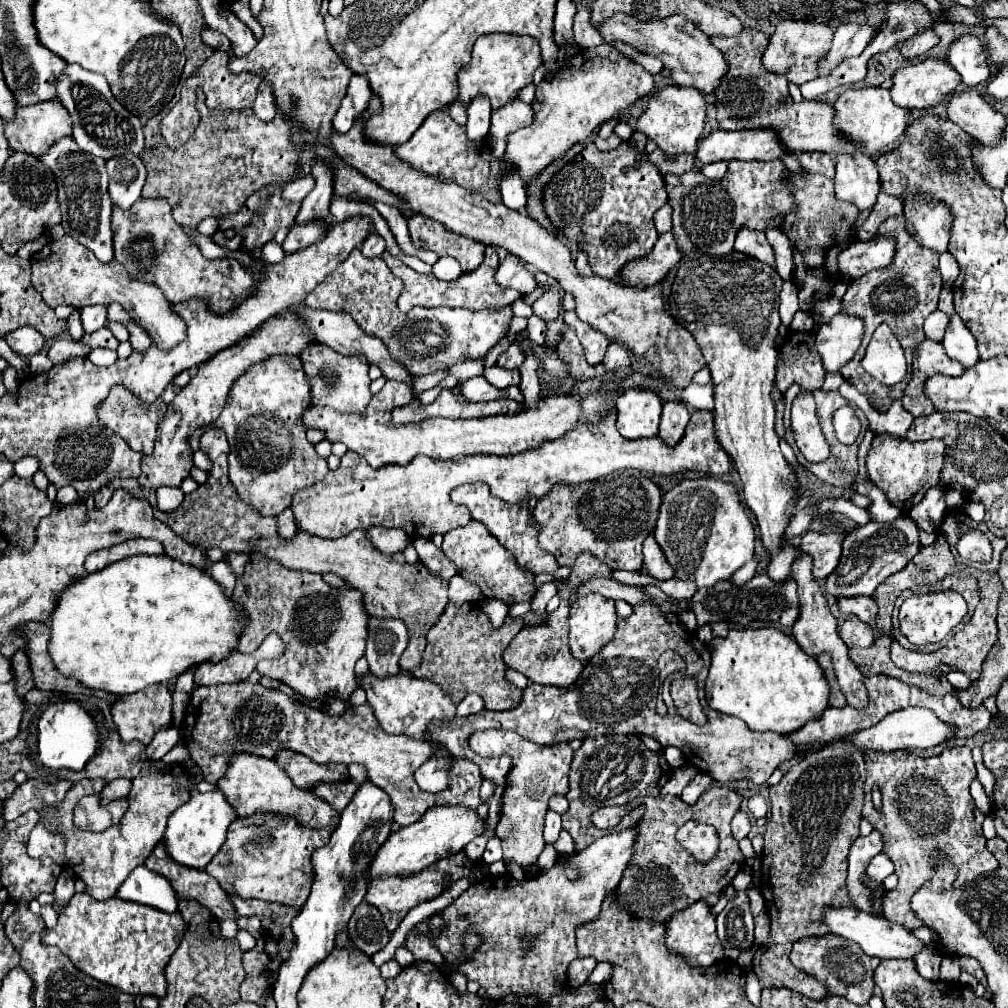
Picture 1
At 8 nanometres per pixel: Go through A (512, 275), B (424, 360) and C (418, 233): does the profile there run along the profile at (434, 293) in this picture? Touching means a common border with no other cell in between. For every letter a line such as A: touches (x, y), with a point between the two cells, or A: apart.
A: touches (503, 287)
B: touches (431, 307)
C: touches (480, 262)

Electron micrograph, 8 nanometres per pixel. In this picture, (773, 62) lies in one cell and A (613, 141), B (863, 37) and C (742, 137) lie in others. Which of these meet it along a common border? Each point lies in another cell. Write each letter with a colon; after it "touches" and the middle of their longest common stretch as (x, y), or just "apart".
A: apart
B: touches (823, 55)
C: apart

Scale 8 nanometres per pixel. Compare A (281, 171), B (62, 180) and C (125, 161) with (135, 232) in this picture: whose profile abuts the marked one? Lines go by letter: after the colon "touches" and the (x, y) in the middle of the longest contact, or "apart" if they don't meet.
A: touches (170, 209)
B: touches (112, 233)
C: touches (127, 209)

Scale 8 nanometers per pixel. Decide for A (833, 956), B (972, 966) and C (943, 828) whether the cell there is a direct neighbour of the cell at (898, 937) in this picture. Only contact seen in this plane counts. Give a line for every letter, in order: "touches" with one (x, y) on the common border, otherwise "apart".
A: touches (856, 943)
B: apart
C: touches (896, 923)

